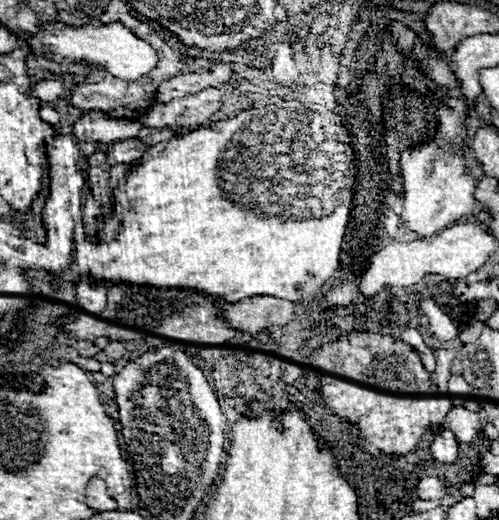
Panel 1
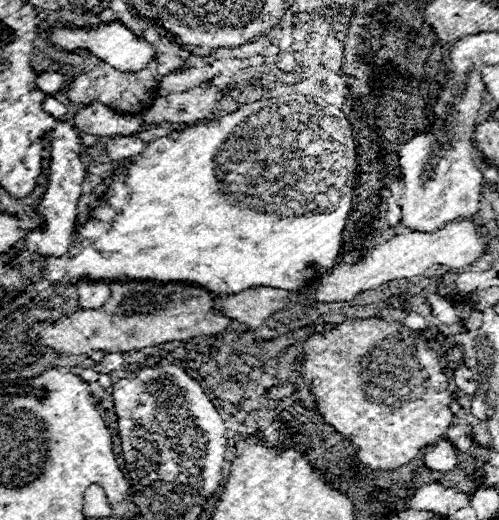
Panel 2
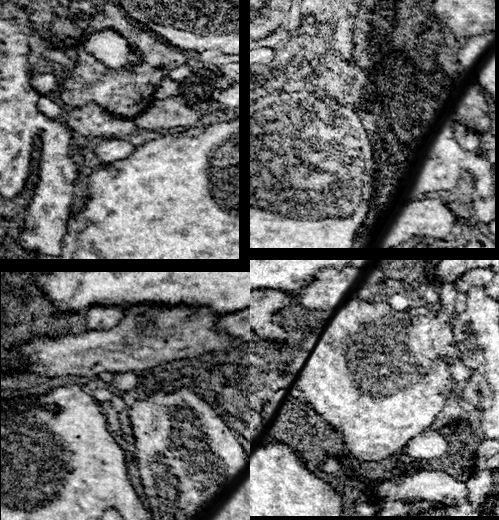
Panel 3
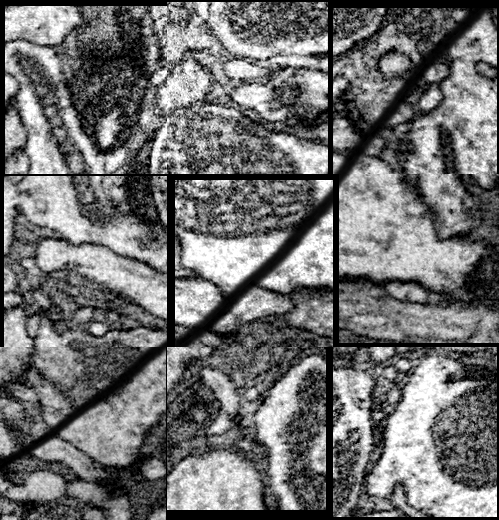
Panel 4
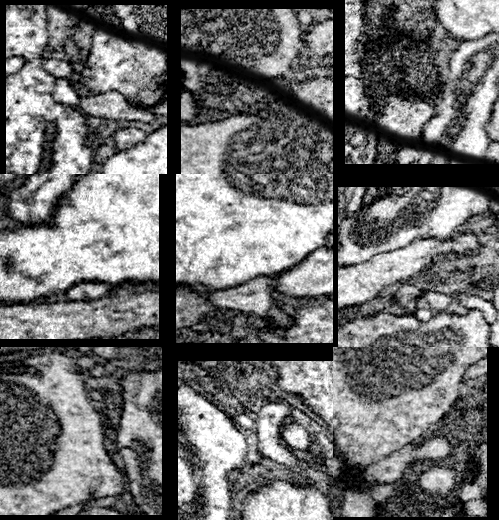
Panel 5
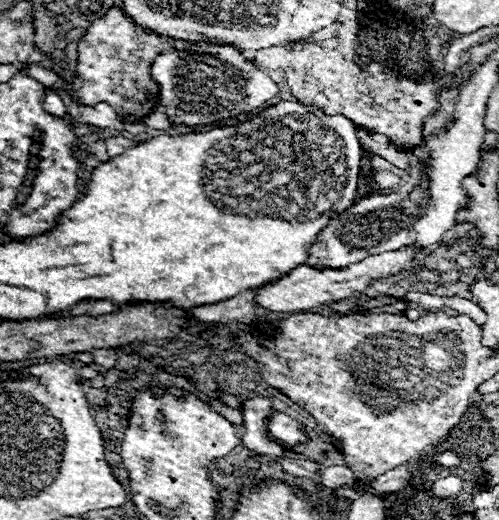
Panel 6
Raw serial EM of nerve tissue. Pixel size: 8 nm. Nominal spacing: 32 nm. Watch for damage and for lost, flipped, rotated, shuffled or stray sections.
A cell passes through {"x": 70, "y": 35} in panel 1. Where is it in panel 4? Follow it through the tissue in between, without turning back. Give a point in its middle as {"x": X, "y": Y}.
{"x": 389, "y": 66}

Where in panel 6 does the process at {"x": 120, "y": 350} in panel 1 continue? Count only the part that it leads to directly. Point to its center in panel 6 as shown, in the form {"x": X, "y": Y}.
{"x": 107, "y": 358}

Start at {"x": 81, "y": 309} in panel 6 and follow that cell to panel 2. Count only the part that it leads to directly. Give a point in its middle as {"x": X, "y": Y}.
{"x": 92, "y": 296}

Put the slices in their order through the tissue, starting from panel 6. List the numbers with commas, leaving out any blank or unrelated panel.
6, 5, 4, 3, 2, 1

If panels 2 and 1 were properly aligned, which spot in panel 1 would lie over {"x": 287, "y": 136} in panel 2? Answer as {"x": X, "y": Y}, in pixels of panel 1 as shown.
{"x": 286, "y": 144}

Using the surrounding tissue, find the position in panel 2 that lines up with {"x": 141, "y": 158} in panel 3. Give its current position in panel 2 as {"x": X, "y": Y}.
{"x": 148, "y": 156}

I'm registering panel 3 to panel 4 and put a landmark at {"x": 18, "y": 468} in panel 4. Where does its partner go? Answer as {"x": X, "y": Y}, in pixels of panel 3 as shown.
{"x": 461, "y": 466}

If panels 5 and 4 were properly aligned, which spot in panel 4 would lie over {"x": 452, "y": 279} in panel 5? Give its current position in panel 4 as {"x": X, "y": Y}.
{"x": 68, "y": 292}

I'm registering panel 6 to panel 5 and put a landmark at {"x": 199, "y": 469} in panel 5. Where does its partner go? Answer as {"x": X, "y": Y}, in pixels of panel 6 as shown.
{"x": 187, "y": 459}

